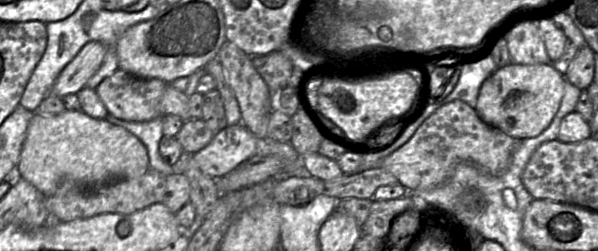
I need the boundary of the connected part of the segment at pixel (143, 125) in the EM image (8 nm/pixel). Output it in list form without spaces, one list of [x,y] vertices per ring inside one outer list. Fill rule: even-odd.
[[[113,116],[111,123],[125,128],[136,136],[147,149],[150,168],[167,177],[178,171],[179,168],[166,164],[159,153],[159,141],[164,136],[162,116],[145,122],[124,121]]]

